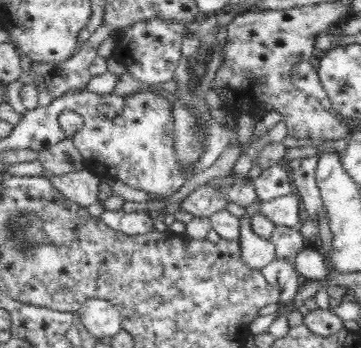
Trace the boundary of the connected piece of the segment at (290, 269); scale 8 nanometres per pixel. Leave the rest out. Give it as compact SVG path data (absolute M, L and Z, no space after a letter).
M274 259L263 267L261 272L270 285L280 290L279 309L296 297L296 293L300 289L300 281L298 281L299 273L295 270L293 260Z

